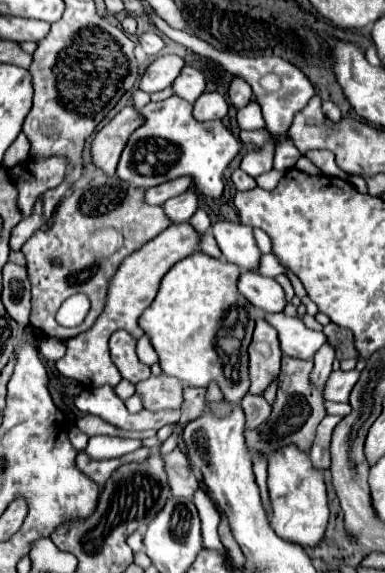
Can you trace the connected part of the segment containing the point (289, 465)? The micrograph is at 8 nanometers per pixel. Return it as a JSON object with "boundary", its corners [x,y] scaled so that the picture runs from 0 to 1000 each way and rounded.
{"boundary":[[[740,777],[725,787],[704,791],[694,818],[694,850],[709,881],[704,916],[719,927],[719,934],[787,955],[823,951],[839,941],[855,909],[855,885],[839,825],[808,812],[803,794],[782,787],[771,777]]]}

